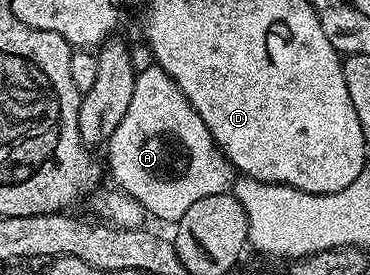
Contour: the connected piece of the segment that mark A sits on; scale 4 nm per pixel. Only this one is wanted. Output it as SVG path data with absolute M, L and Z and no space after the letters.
M159 67L153 69L141 69L135 79L135 91L131 95L131 103L127 106L127 115L123 115L123 123L119 123L119 127L115 127L115 131L110 135L107 142L107 150L109 149L109 169L107 165L107 173L113 176L112 184L116 188L122 189L127 195L134 197L141 206L145 208L146 214L150 218L158 217L161 221L169 221L175 223L185 212L195 204L198 199L207 199L207 195L223 195L230 192L231 186L235 181L235 170L229 164L221 153L221 149L215 143L215 139L211 135L211 131L207 131L207 123L203 123L203 119L199 119L199 115L195 111L195 107L191 107L191 103L187 99L187 95L183 95L183 91L179 91L179 87L175 82L166 75Z

